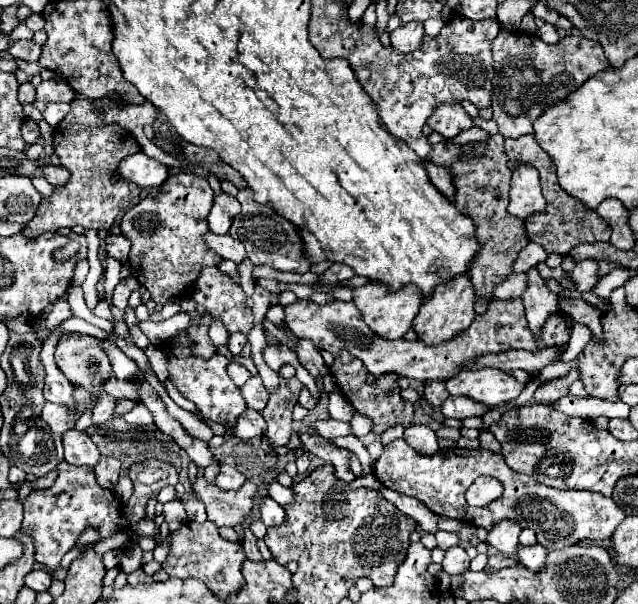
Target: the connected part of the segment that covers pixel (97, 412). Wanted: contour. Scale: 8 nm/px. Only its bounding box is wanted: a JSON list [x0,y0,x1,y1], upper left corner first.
[92,393,116,425]

